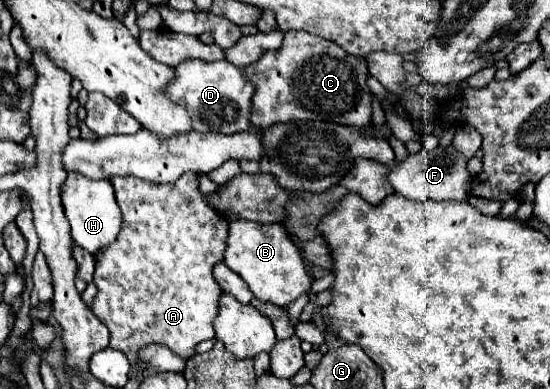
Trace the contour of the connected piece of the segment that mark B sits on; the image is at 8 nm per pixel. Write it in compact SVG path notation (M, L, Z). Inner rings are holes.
M231 221L225 259L227 267L235 271L265 303L273 303L279 307L287 307L295 303L301 295L311 293L311 277L305 271L305 263L301 259L299 249L289 239L289 233L283 225L263 225L255 221Z

